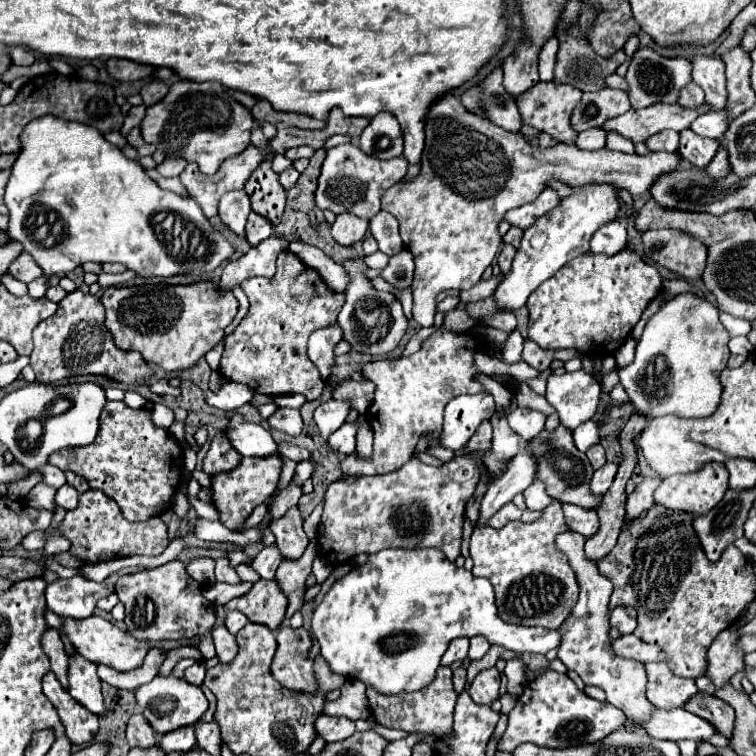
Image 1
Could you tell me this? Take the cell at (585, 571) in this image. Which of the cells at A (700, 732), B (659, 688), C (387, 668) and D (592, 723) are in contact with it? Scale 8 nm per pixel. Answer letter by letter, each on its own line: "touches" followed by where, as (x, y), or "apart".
A: touches (649, 716)
B: touches (646, 685)
C: touches (560, 638)
D: touches (617, 707)

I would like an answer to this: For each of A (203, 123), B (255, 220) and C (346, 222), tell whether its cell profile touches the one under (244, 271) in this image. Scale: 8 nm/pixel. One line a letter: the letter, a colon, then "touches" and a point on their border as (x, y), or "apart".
A: apart
B: touches (262, 241)
C: apart

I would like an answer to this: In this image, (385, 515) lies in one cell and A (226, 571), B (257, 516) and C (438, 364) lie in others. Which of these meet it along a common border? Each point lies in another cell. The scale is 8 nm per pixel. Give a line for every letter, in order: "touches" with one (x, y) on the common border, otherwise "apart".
A: apart
B: apart
C: touches (387, 472)

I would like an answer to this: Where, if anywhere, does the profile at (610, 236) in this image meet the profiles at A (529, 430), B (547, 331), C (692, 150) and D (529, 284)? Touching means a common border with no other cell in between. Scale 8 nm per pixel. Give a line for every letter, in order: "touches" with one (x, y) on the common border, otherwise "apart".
A: apart
B: touches (608, 254)
C: apart
D: touches (596, 230)

